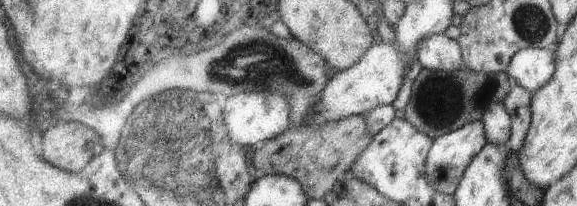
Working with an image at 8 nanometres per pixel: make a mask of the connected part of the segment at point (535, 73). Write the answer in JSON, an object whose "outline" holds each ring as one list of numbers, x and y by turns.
{"outline":[[525,47,512,58,507,71,514,83,535,93,551,82,557,68,555,58,555,49]]}

